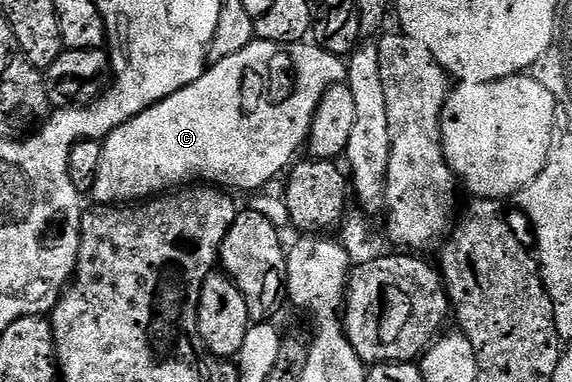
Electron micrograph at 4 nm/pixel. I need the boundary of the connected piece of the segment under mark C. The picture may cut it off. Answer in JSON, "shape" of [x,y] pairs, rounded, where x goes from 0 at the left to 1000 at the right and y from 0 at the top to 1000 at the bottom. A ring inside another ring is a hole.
{"shape":[[[446,99],[434,120],[427,120],[413,141],[406,141],[390,157],[376,157],[362,175],[360,191],[336,225],[322,225],[308,246],[287,257],[278,272],[262,280],[252,298],[226,314],[210,327],[180,369],[177,424],[170,445],[170,469],[159,497],[159,516],[166,531],[173,534],[227,534],[243,524],[257,521],[278,510],[313,487],[332,487],[341,476],[358,476],[367,487],[386,487],[395,497],[411,497],[409,492],[425,492],[437,503],[442,492],[458,492],[470,471],[479,471],[486,458],[498,453],[502,442],[516,427],[521,395],[530,395],[542,353],[542,332],[549,317],[556,280],[566,257],[570,238],[587,215],[584,199],[584,168],[587,149],[573,131],[558,126],[549,110],[530,110],[526,115],[484,115]]]}

